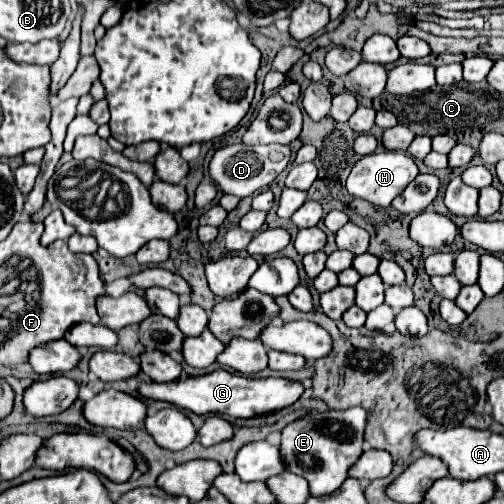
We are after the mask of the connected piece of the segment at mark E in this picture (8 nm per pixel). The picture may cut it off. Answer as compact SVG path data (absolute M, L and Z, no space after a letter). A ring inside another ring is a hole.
M348 408L342 412L328 410L322 414L306 414L282 430L282 456L290 472L308 480L312 496L336 492L348 478L348 470L364 452L364 428L368 412L364 408Z

